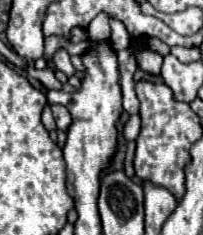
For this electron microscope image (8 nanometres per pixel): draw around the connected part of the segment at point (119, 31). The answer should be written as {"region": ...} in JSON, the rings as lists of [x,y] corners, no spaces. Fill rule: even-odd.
{"region":[[[117,19],[109,20],[111,28],[111,40],[117,51],[127,49],[131,45],[131,40],[125,26]]]}

